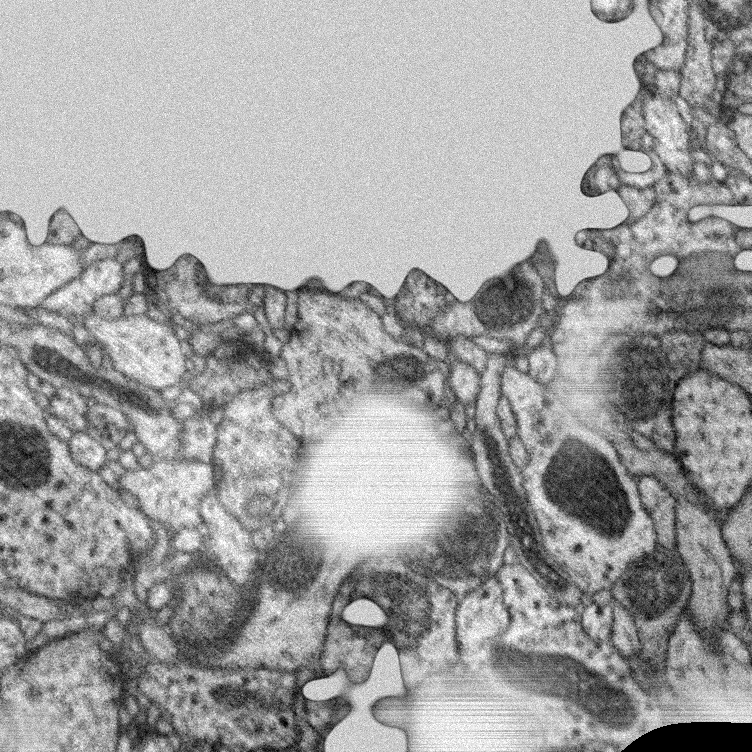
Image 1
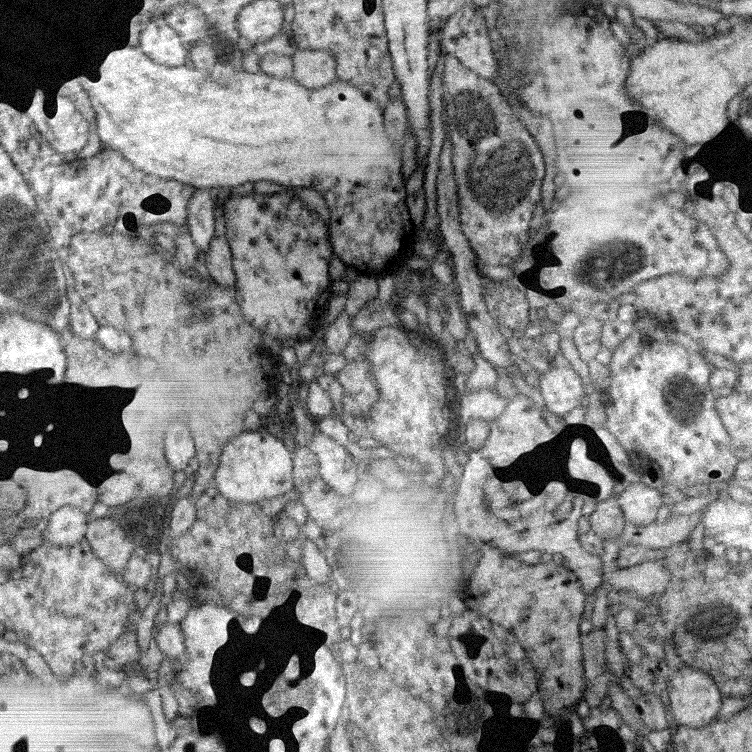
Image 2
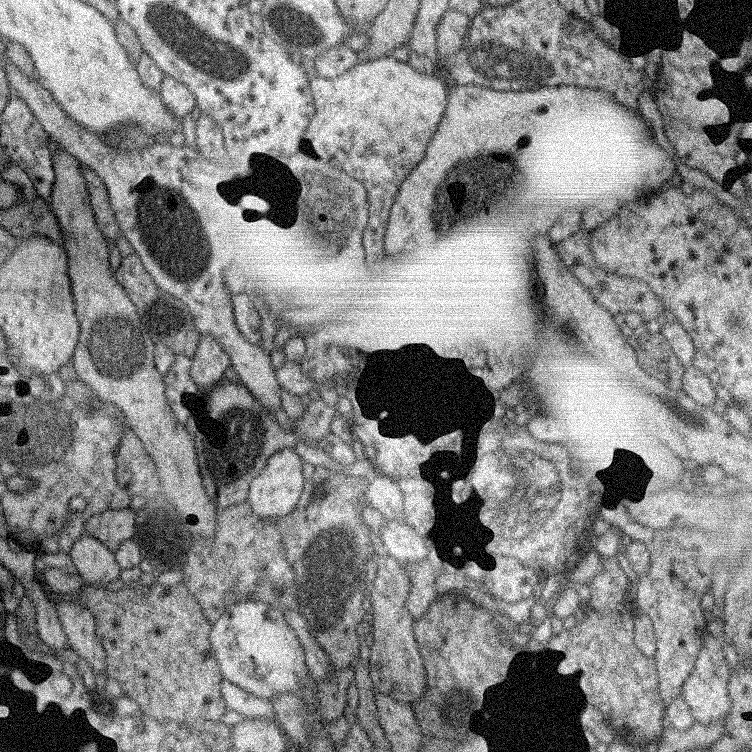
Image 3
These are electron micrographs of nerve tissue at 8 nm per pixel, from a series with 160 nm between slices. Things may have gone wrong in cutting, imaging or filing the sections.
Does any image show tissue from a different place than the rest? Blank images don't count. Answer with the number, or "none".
none

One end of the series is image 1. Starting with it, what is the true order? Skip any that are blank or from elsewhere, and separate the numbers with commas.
1, 3, 2

